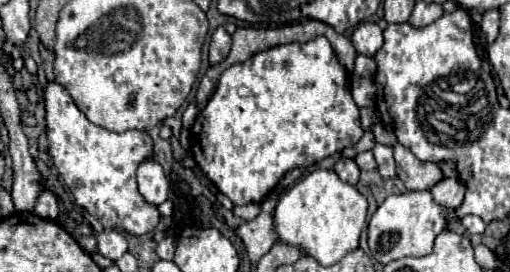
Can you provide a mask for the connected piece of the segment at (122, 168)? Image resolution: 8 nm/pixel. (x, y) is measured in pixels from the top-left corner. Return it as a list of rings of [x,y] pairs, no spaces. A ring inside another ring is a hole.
[[[48,81],[44,87],[44,107],[46,107],[46,135],[48,135],[48,153],[54,159],[54,167],[58,169],[60,177],[68,185],[68,189],[74,195],[74,203],[82,209],[86,209],[90,215],[100,219],[100,223],[108,229],[122,229],[132,235],[144,235],[150,233],[158,225],[158,209],[142,199],[136,185],[136,167],[144,163],[144,159],[154,157],[154,143],[152,137],[146,131],[108,131],[104,127],[98,127],[86,119],[86,115],[70,101],[66,105],[60,105],[60,83]]]

